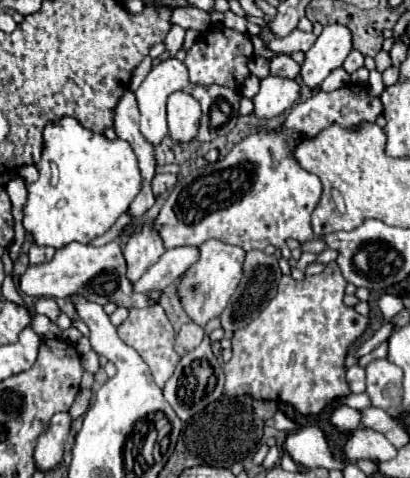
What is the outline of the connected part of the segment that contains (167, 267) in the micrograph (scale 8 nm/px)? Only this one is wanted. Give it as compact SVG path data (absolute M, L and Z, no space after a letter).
M197 247L167 249L161 255L161 259L155 265L151 265L137 283L133 283L133 291L137 291L137 293L163 291L177 277L181 277L197 259L199 259Z

